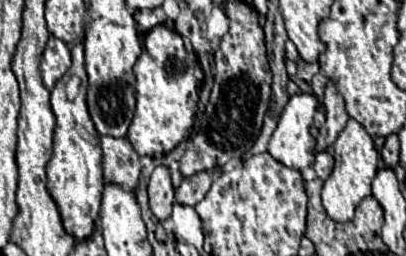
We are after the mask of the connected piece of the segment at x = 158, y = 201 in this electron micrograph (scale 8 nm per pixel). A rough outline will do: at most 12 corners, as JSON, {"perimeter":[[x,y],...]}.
{"perimeter":[[155,167],[147,185],[159,221],[171,215],[173,185],[167,167]]}

